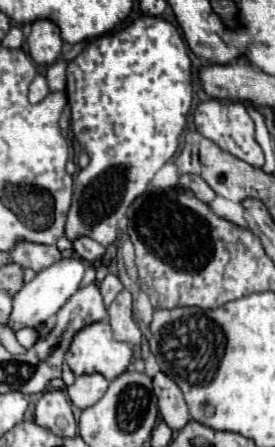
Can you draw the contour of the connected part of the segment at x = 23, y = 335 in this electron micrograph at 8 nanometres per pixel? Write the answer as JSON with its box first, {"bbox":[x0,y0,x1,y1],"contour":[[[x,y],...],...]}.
{"bbox":[16,328,38,346],"contour":[[[22,328],[16,332],[16,340],[22,346],[34,346],[34,342],[38,340],[38,332],[34,328]]]}

